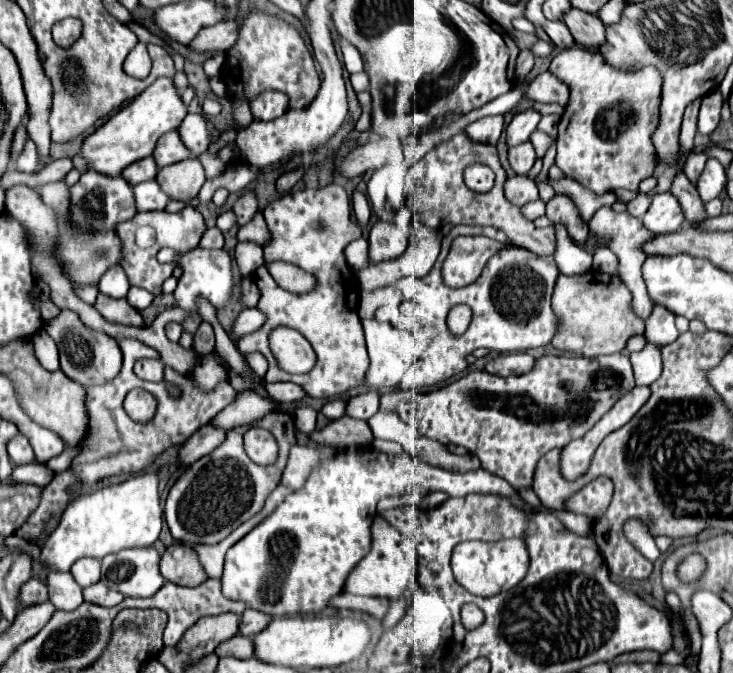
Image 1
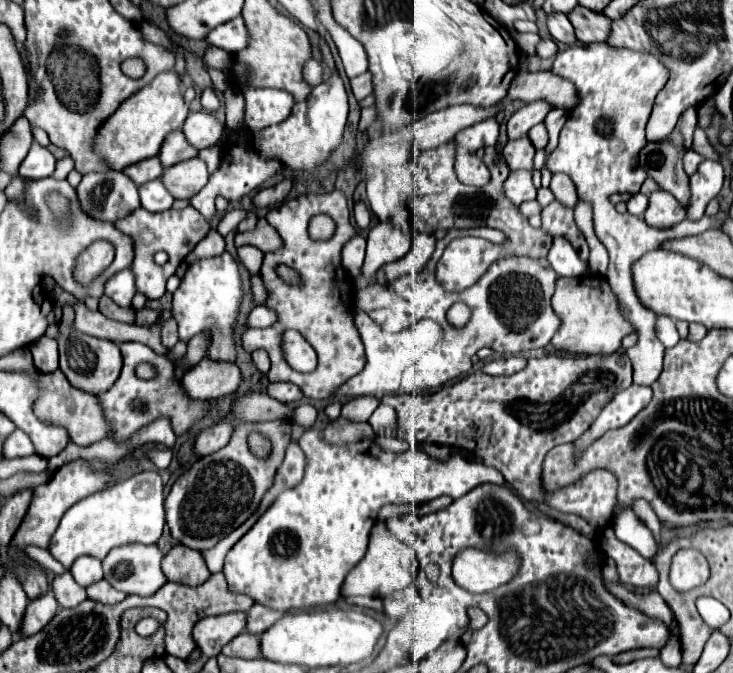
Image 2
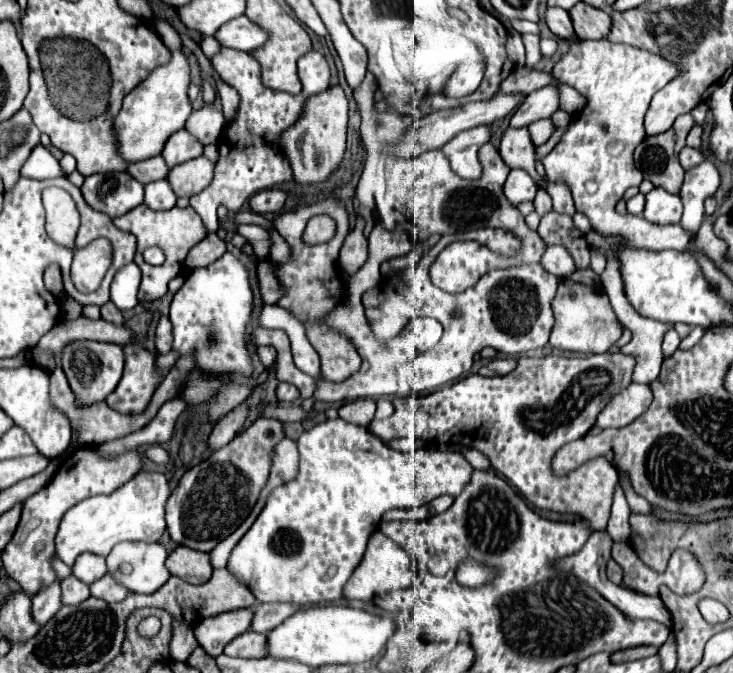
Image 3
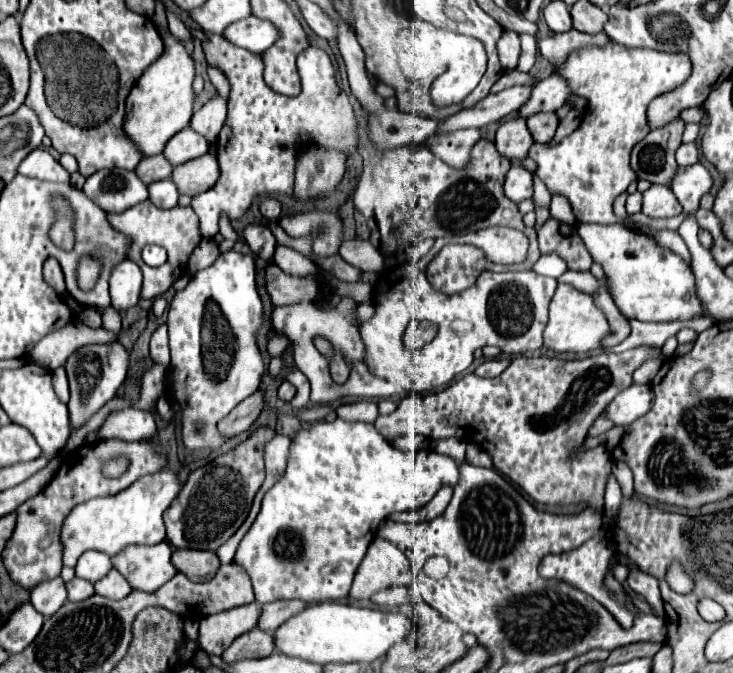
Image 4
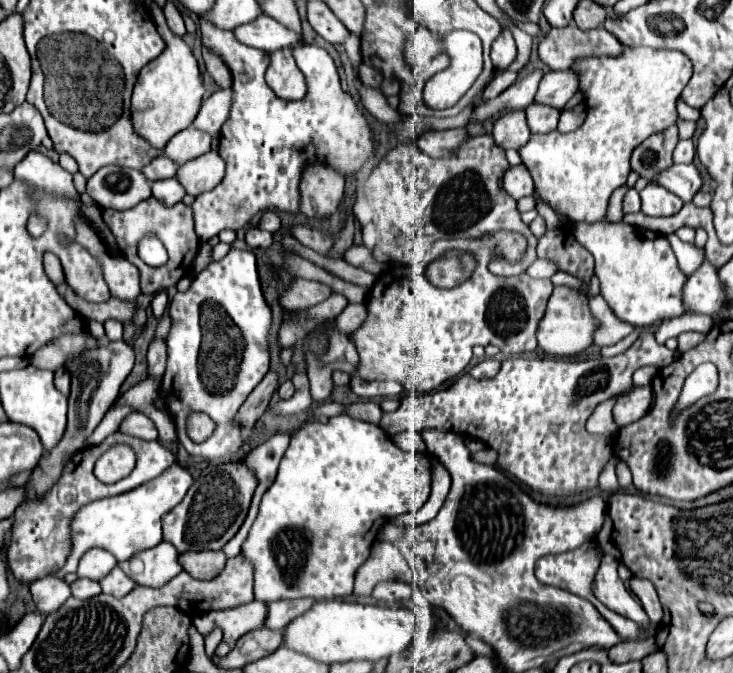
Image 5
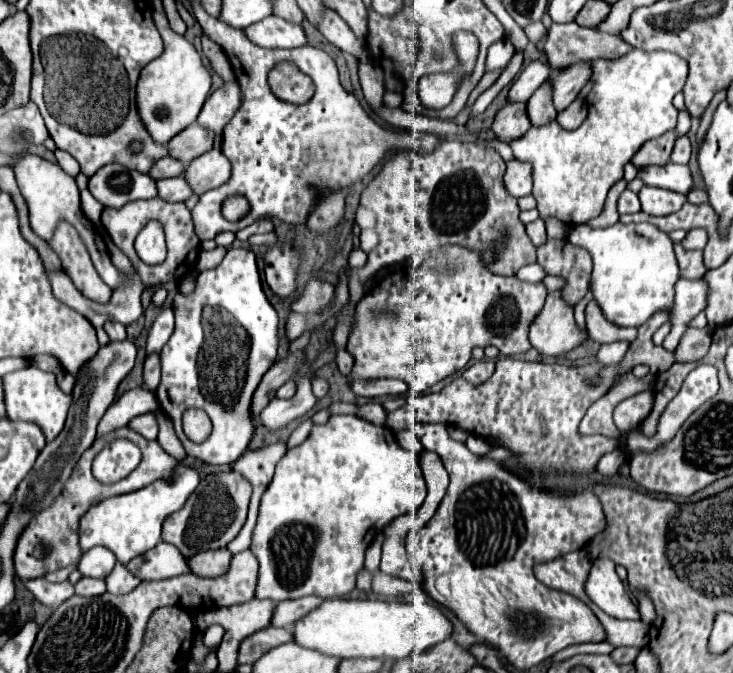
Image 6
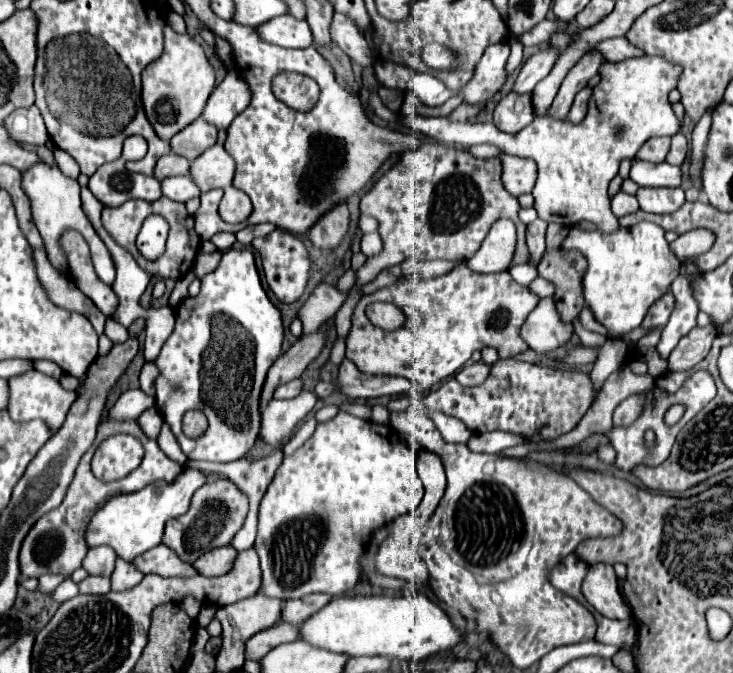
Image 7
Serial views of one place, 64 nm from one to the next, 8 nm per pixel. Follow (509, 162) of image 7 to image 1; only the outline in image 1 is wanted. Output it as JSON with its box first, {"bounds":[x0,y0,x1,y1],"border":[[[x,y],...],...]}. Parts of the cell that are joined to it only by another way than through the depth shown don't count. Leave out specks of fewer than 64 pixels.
{"bounds":[504,176,538,206],"border":[[[514,176],[514,178],[506,180],[504,196],[514,206],[524,206],[524,204],[528,204],[532,200],[538,200],[538,188],[528,176]]]}

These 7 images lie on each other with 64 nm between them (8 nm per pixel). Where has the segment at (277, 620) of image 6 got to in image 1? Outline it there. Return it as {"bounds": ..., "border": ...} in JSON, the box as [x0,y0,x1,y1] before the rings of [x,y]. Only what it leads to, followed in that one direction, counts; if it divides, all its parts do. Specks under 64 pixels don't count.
{"bounds":[238,608,270,638],"border":[[[246,608],[244,614],[240,616],[238,634],[248,636],[248,638],[254,638],[260,630],[264,630],[268,626],[268,622],[270,622],[270,616],[268,614],[262,614],[262,612],[256,612],[256,610]]]}

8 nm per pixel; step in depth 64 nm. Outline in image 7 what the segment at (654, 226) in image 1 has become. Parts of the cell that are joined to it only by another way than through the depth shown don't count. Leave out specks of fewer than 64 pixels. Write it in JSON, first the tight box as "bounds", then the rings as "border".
{"bounds":[636,188,686,214],"border":[[[638,188],[636,198],[640,202],[640,210],[652,214],[676,212],[686,202],[682,188]]]}

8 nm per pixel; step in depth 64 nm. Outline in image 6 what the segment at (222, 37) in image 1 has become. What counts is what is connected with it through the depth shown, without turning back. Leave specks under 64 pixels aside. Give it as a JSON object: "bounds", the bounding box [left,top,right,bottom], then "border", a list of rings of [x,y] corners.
{"bounds":[244,16,306,48],"border":[[[266,16],[264,20],[244,28],[244,34],[252,44],[262,48],[298,48],[306,44],[302,26],[280,20],[278,16]]]}

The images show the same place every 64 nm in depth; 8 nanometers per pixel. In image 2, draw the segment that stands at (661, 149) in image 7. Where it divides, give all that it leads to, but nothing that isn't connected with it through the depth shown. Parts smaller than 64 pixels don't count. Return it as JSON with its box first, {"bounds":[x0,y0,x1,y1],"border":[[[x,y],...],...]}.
{"bounds":[640,106,698,208],"border":[[[692,106],[692,108],[688,108],[688,110],[680,116],[680,120],[678,120],[678,124],[676,124],[672,136],[670,136],[666,142],[662,142],[662,144],[650,142],[650,144],[644,148],[644,152],[640,152],[640,166],[648,172],[648,176],[652,176],[652,178],[658,182],[658,186],[660,186],[662,190],[670,192],[684,208],[690,206],[690,178],[686,176],[686,172],[684,172],[684,168],[682,168],[682,156],[684,156],[684,152],[688,152],[690,146],[692,146],[692,136],[694,136],[694,130],[696,130],[696,122],[698,122],[696,106]]]}

